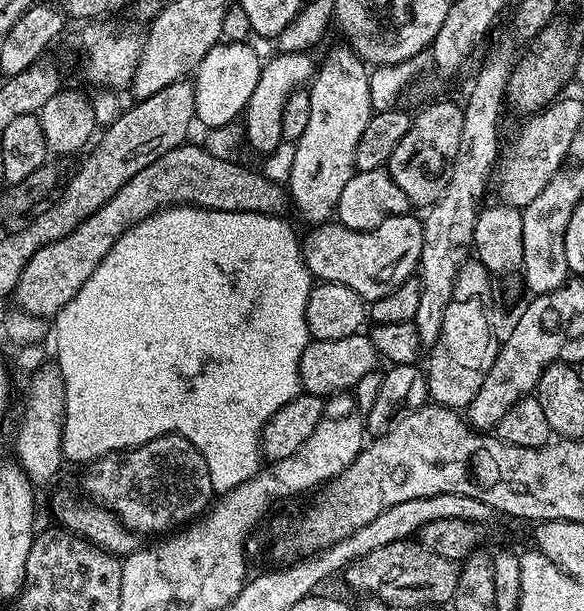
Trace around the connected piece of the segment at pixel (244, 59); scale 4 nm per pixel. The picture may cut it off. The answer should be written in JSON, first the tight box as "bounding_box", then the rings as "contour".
{"bounding_box":[193,41,263,129],"contour":[[[220,41],[198,64],[193,74],[194,108],[196,121],[205,125],[206,129],[234,123],[247,107],[263,65],[262,58],[249,45],[246,41]]]}

